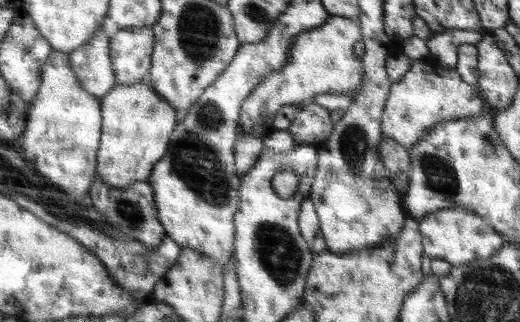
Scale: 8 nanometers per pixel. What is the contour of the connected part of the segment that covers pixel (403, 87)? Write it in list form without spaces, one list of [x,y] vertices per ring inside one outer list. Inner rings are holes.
[[[424,61],[421,63],[413,63],[413,67],[401,78],[401,81],[392,83],[389,89],[389,98],[386,101],[386,110],[382,118],[382,134],[393,138],[401,146],[407,149],[411,148],[431,126],[445,122],[447,120],[455,120],[459,118],[471,118],[478,116],[480,111],[485,109],[487,104],[479,95],[479,91],[475,86],[467,83],[462,77],[459,77],[457,70],[437,69],[437,67],[429,67]]]

